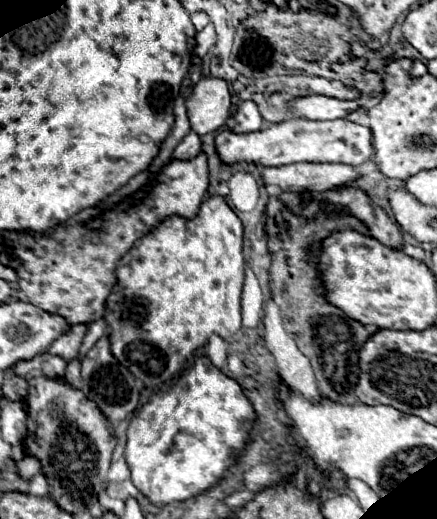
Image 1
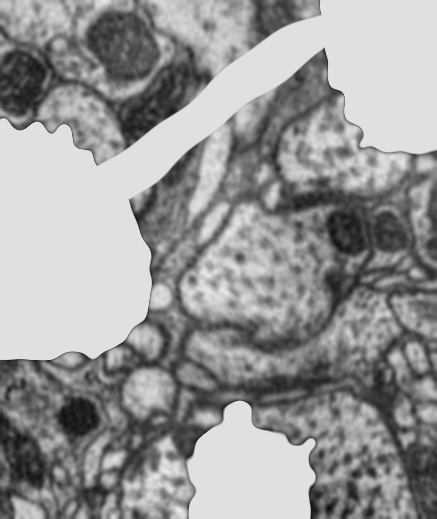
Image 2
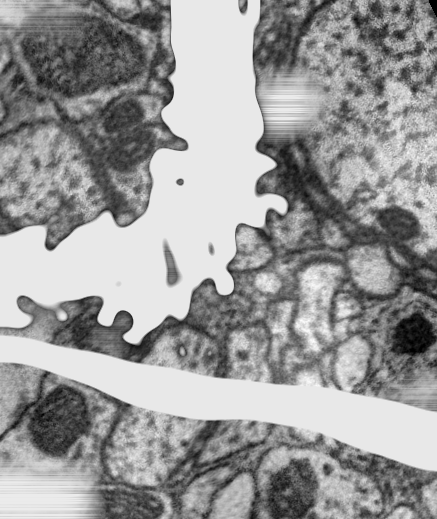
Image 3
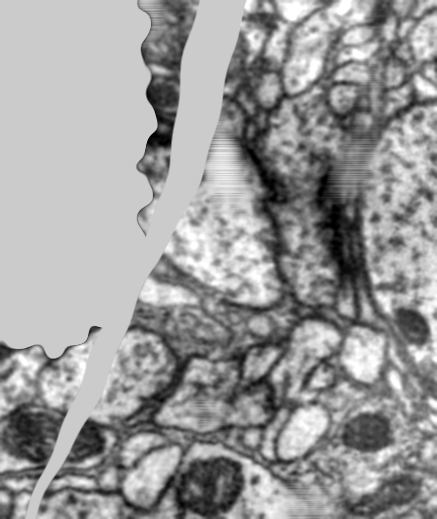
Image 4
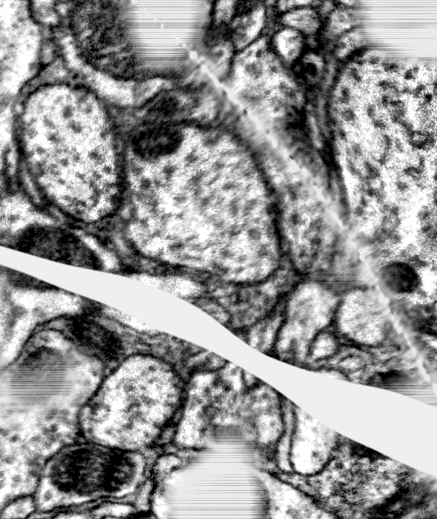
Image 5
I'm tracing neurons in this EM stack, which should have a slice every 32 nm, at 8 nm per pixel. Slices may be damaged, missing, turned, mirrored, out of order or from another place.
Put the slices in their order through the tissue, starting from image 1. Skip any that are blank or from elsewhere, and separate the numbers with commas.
1, 2, 3, 4, 5

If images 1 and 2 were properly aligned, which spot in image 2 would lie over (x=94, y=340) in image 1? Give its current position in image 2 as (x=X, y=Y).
(x=377, y=271)

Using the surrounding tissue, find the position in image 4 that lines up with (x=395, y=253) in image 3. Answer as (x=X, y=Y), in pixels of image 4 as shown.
(x=393, y=350)

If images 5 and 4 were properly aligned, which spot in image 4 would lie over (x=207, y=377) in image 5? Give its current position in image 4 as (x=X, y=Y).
(x=204, y=362)

